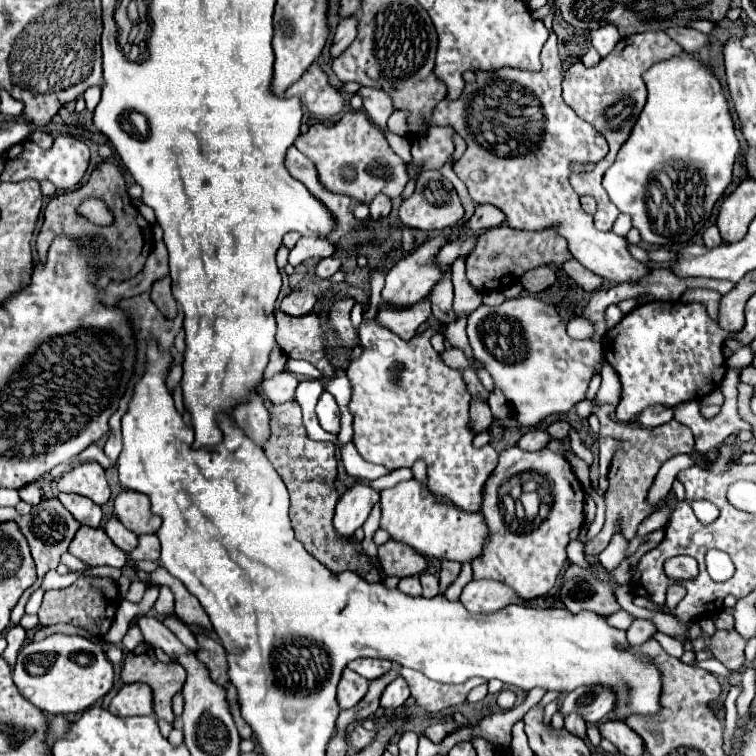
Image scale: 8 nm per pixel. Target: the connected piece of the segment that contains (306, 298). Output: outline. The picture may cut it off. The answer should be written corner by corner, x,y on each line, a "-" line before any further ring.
292,290
282,302
280,302
280,310
290,314
290,316
306,316
310,312
314,312
318,300
312,292
302,292
302,290

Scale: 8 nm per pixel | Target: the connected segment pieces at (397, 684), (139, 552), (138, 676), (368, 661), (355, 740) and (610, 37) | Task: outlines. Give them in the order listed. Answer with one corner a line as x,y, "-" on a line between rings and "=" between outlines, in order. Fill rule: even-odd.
398,676
382,694
382,708
400,708
410,698
410,688
406,686
406,680
=
156,534
138,536
138,546
130,552
132,560
158,560
160,558
160,540
=
146,642
126,654
122,678
130,682
146,682
154,692
154,714
168,722
174,720
172,696
182,690
186,670
180,664
164,664
156,658
154,648
=
358,658
358,660
354,660
354,662
348,664
350,670
358,672
366,680
380,678
382,674
386,674
390,670
390,666
392,666
390,660
374,660
374,658
=
356,726
352,732
350,732
350,742
352,742
352,746
354,748
364,748
366,744
370,744
372,742
372,738
374,738
374,732
370,732
370,730
364,730
362,726
=
602,26
598,30
592,30
590,38
592,38
592,46
604,58
604,56
608,56
612,52
612,48
616,46
616,42
620,40
620,34
618,34
618,30
614,26

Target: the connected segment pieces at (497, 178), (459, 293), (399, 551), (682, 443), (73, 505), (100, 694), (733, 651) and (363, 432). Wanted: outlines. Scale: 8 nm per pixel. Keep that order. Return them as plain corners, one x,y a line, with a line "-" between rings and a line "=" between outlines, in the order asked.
552,16
544,20
550,36
542,48
542,70
526,72
520,68
502,68
496,72
476,72
476,82
468,82
458,100
444,98
434,114
430,116
430,126
450,126
466,142
466,152
458,158
454,172
466,184
470,196
478,204
498,206
506,218
508,226
516,230
548,230
556,228
568,242
568,250
582,266
594,274
612,282
634,282
648,274
646,266
634,260
626,248
626,240
614,232
600,232
594,228
592,216
580,206
580,196
568,182
570,164
596,164
608,154
608,144
602,134
598,134
588,122
578,118
574,110
562,100
562,62
558,58
556,34
550,26
=
464,260
452,264
452,284
454,284
454,310
456,314
470,314
476,306
482,304
482,294
478,294
470,282
466,282
=
388,540
386,544
378,546
378,562
382,556
382,570
386,576
414,576
426,570
426,558
418,552
408,552
406,544
=
604,405
593,411
600,418
600,434
612,436
612,438
620,440
622,444
614,452
612,464
610,464
610,474
608,474
610,486
606,490
606,522
604,522
604,528
600,530
600,534
586,542
586,546
584,546
586,556
598,556
610,544
610,538
618,532
618,528
622,530
624,538
632,540
636,536
638,524
664,504
664,502
660,502
656,506
650,506
646,502
646,496
648,496
648,490
650,490
660,466
668,458
672,458
676,454
690,454
690,456
694,456
696,466
698,464
700,466
710,466
708,458
694,450
694,436
690,432
690,428
686,428
684,424
672,420
670,424
662,424
662,426
656,426
656,428
634,428
634,426
626,426
626,424
616,422
614,418
610,418
610,414
614,410
614,407
=
60,494
58,500
62,502
62,506
66,510
70,510
70,514
78,522
82,522
86,526
92,526
92,528
100,526
100,522
102,522
102,510
90,498
84,498
84,496
78,496
78,494
=
50,634
44,640
28,642
16,658
14,666
14,684
20,694
38,706
44,714
76,714
90,706
94,706
100,698
104,698
114,682
114,670
110,660
104,654
108,643
88,642
82,636
68,634
=
716,630
708,652
712,654
712,658
722,662
728,669
738,671
744,666
745,646
746,641
742,640
742,636
738,632
=
374,318
362,322
360,328
362,354
352,360
346,374
352,382
352,402
350,412
354,414
354,444
358,454
372,464
384,464
390,470
412,466
418,458
422,458
428,466
430,492
454,502
458,508
466,512
478,512
482,506
482,490
496,468
498,452
486,444
482,448
474,448
474,430
470,428
470,392
466,390
466,382
462,382
462,372
448,368
440,354
430,344
430,334
420,332
412,340
402,340
388,328
384,328

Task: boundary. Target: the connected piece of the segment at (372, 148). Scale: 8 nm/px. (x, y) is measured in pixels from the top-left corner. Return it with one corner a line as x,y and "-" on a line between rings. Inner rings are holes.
362,110
346,112
342,120
334,126
310,126
306,134
298,136
294,146
316,164
320,180
330,192
346,194
354,202
370,204
372,198
380,192
388,198
396,198
402,194
408,182
406,164
394,154
384,132
374,126

